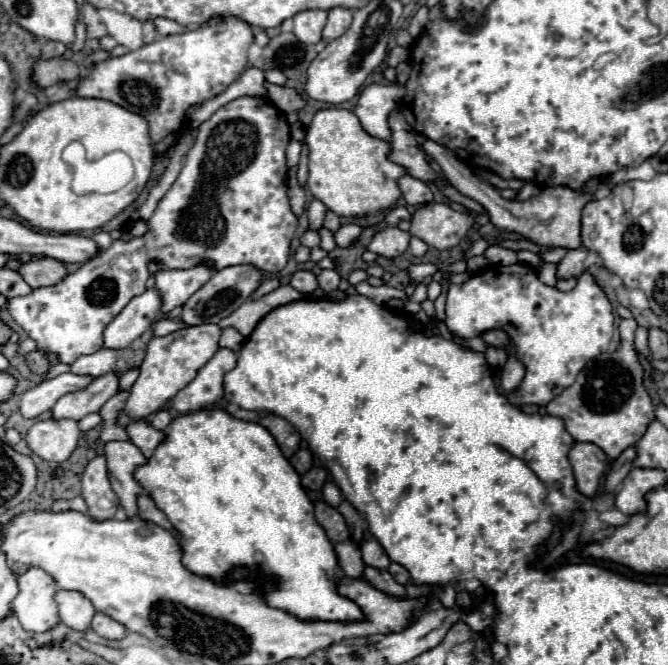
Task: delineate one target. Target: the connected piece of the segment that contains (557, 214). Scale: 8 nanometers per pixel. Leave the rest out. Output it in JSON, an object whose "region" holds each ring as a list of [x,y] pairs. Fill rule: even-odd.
{"region":[[[425,140],[423,150],[435,160],[439,162],[443,174],[447,176],[447,180],[463,194],[469,196],[473,200],[477,200],[479,204],[483,204],[489,212],[491,222],[505,232],[513,232],[519,234],[523,238],[527,238],[529,242],[537,244],[537,246],[547,246],[547,248],[567,248],[567,250],[575,250],[581,248],[581,210],[583,206],[593,200],[591,194],[585,192],[577,192],[571,190],[567,186],[549,186],[543,188],[541,194],[529,198],[529,200],[505,200],[501,198],[499,190],[495,190],[491,184],[479,180],[477,176],[473,176],[473,172],[469,170],[467,164],[463,164],[459,160],[459,156],[455,152],[451,152],[449,148],[433,142],[433,140]]]}

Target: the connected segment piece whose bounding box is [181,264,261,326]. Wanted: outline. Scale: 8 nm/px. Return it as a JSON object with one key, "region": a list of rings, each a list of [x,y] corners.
{"region":[[[245,264],[245,266],[231,266],[231,268],[223,268],[219,272],[213,272],[213,276],[209,278],[209,282],[205,286],[201,286],[201,290],[197,290],[197,294],[193,294],[189,298],[189,302],[185,302],[181,320],[187,326],[217,324],[221,318],[229,316],[243,302],[247,302],[249,296],[259,286],[259,282],[261,282],[261,272],[255,266],[249,266],[249,264]]]}

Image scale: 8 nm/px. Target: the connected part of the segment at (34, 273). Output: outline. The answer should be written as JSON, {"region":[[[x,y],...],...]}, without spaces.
{"region":[[[35,258],[27,264],[23,264],[17,270],[25,282],[31,288],[43,288],[43,286],[55,286],[67,276],[67,268],[63,262],[53,260],[53,258]]]}

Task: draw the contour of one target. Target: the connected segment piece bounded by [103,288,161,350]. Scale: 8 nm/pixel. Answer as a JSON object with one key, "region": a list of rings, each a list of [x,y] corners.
{"region":[[[157,288],[145,290],[141,296],[135,296],[121,314],[109,322],[105,328],[105,348],[127,348],[131,346],[145,330],[153,326],[161,310],[161,296]]]}

